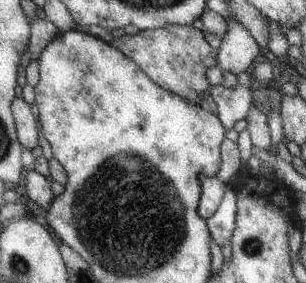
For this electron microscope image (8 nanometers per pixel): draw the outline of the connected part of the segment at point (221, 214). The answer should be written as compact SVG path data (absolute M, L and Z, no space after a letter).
M226 184L224 186L224 195L222 196L218 209L210 218L206 218L205 220L209 236L218 246L222 246L222 242L230 239L232 230L234 229L236 200L236 192Z

